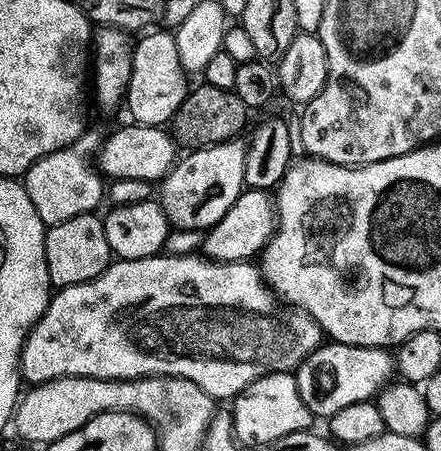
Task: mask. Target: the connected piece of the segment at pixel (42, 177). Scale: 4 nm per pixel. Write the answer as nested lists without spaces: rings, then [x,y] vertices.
[[[87,129],[72,145],[41,158],[25,172],[23,176],[25,192],[47,227],[61,224],[71,217],[90,214],[97,209],[96,206],[103,197],[105,183],[98,170],[94,168],[91,156],[100,150],[102,142],[102,135]]]

